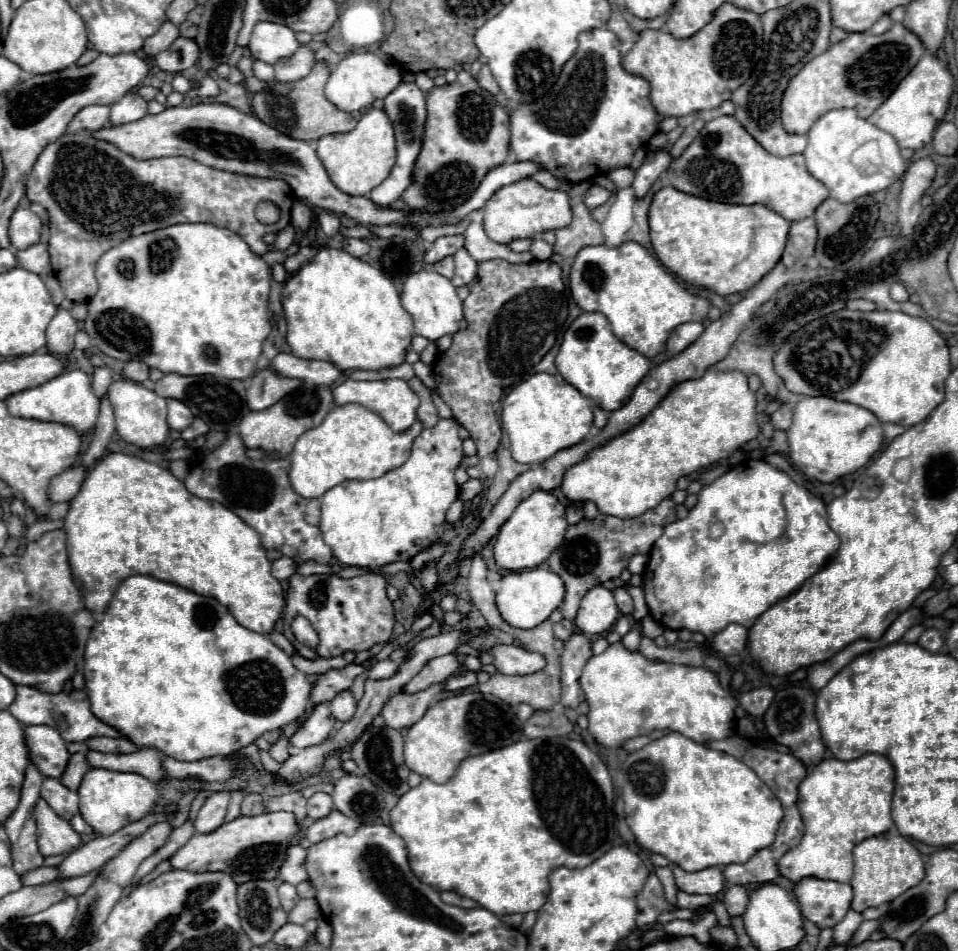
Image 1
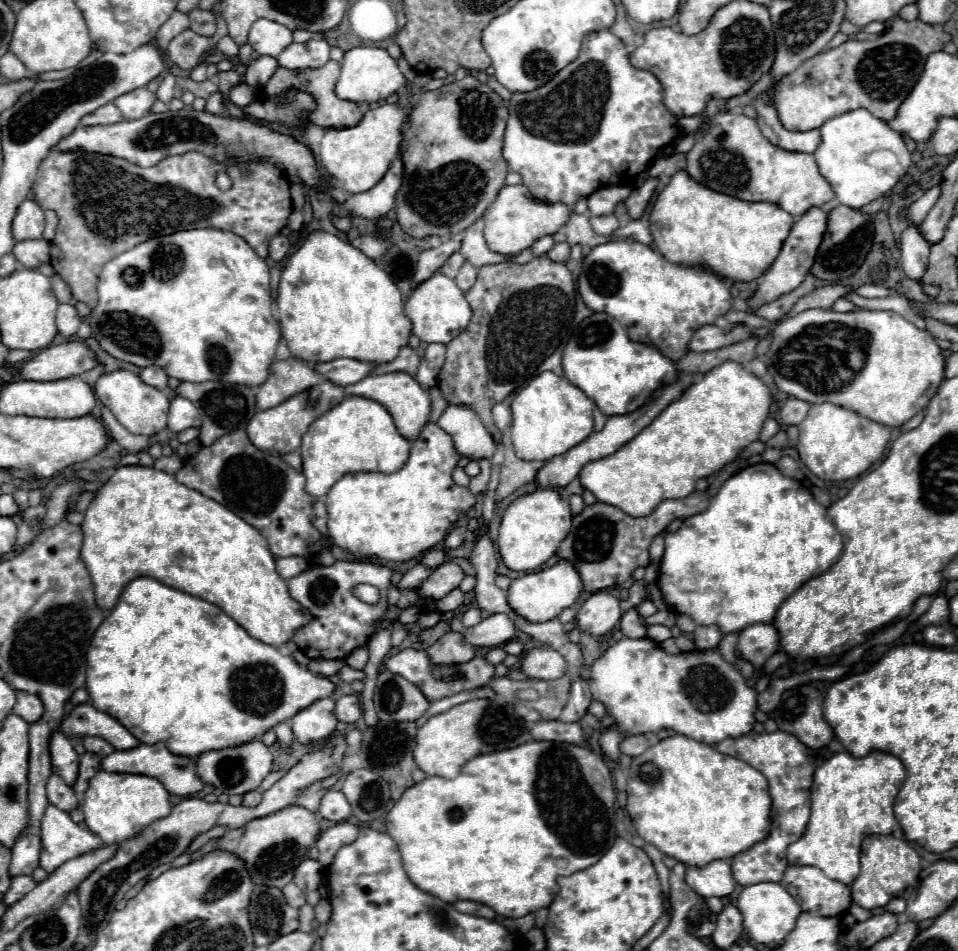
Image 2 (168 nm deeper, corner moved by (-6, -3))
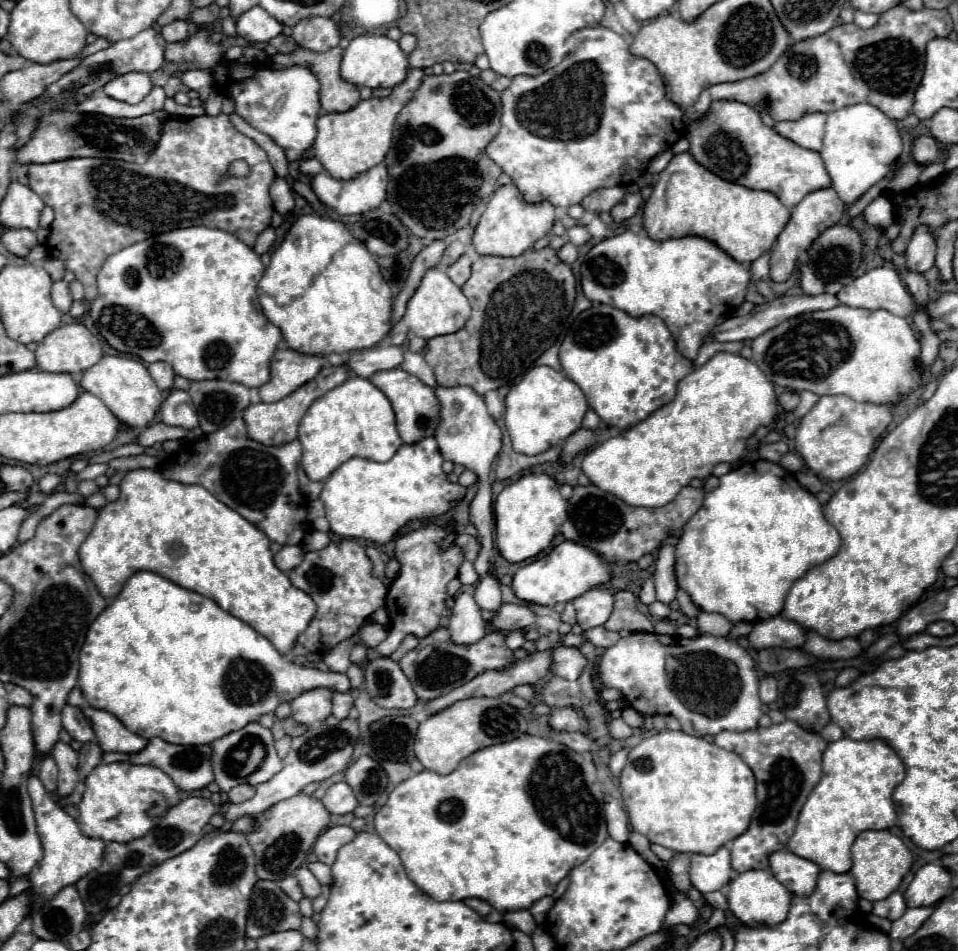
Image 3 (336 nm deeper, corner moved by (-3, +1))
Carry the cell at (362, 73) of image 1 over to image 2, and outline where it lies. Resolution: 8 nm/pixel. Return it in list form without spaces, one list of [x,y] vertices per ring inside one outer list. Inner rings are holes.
[[[356,46],[344,54],[340,66],[342,66],[342,72],[336,84],[336,96],[340,96],[342,100],[352,100],[356,104],[362,104],[362,102],[370,104],[370,102],[386,100],[388,96],[402,90],[406,84],[402,72],[396,66],[396,60],[392,60],[384,48]]]

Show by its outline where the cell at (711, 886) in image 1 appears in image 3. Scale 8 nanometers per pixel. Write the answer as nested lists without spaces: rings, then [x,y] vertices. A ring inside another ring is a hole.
[[[721,846],[715,854],[705,856],[705,854],[693,854],[691,856],[691,884],[701,892],[713,892],[721,890],[729,884],[731,880],[731,860],[729,860],[729,850]]]

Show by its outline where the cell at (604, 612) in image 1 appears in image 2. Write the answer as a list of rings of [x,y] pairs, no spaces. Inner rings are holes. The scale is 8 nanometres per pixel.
[[[600,590],[584,600],[576,616],[576,622],[582,632],[600,638],[614,630],[614,626],[620,622],[620,616],[620,600],[612,596],[608,590]]]

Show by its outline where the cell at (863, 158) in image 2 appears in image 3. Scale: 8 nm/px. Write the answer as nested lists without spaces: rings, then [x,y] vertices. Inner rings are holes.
[[[853,104],[827,114],[825,140],[821,158],[831,176],[835,192],[849,206],[859,200],[873,184],[877,184],[899,160],[903,142],[895,120],[889,120],[879,108],[871,104]]]

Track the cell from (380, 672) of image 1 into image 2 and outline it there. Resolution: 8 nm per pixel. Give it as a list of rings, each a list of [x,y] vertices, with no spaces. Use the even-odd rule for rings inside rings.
[[[412,648],[390,656],[386,662],[386,668],[388,668],[388,672],[398,674],[398,676],[406,678],[408,682],[416,684],[428,700],[440,700],[440,698],[446,698],[446,696],[452,696],[452,694],[458,694],[464,690],[474,690],[474,688],[486,686],[494,676],[494,666],[488,664],[484,658],[472,658],[470,662],[460,664],[460,666],[432,666],[426,652],[412,650]]]

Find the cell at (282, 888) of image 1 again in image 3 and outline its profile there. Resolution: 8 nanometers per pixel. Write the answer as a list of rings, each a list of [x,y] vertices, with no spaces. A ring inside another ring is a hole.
[[[285,876],[285,880],[281,880],[279,886],[281,886],[281,890],[283,890],[289,898],[293,898],[295,902],[299,902],[299,900],[303,898],[303,892],[301,892],[295,876]]]

